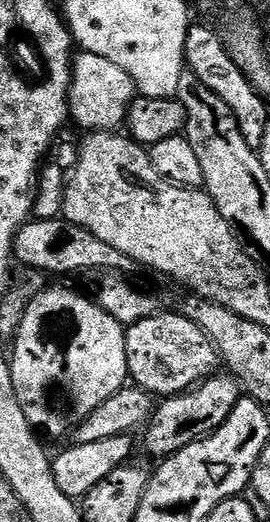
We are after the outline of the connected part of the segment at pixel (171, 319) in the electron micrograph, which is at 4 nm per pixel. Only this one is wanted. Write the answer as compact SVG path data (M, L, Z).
M157 314L139 320L127 329L126 339L131 383L153 397L171 398L189 391L197 382L211 377L214 372L212 367L218 364L218 353L208 341L208 335L182 314Z

